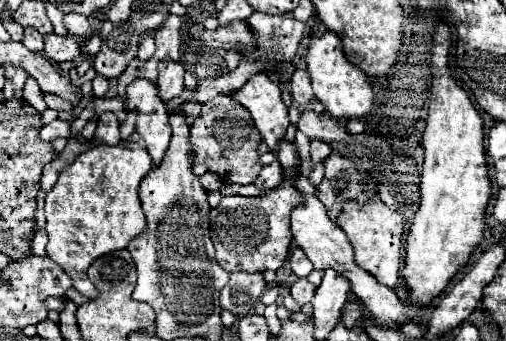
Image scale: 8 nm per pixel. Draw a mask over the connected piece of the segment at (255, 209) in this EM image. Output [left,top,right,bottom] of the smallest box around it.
[211,141,301,273]

